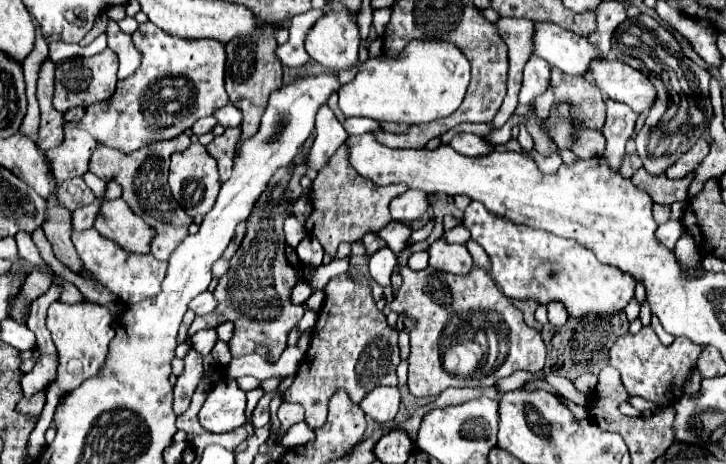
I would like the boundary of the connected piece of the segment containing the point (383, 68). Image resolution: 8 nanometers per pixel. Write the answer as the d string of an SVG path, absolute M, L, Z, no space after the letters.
M410 41L396 57L378 55L366 59L354 81L340 87L340 111L346 117L360 115L376 121L394 121L406 125L428 123L454 113L470 83L470 63L464 53L446 41Z

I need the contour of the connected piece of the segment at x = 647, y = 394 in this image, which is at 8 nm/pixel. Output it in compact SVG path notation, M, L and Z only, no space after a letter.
M648 325L642 327L638 333L624 333L622 337L618 337L608 357L610 357L610 365L620 371L622 385L630 395L640 395L646 401L654 403L658 409L664 409L668 405L676 405L684 395L686 377L696 367L702 349L704 347L694 345L684 337L676 337L670 347L664 347L656 337L654 329Z

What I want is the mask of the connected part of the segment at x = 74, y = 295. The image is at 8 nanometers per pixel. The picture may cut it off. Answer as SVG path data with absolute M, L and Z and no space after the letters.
M52 277L52 279L56 279L56 281L62 285L60 301L64 301L64 303L84 303L84 301L88 301L72 283L68 283L68 281L64 281L64 279L58 279L58 277Z

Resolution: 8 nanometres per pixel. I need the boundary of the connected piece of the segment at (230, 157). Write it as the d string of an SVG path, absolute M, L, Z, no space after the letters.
M226 129L220 137L214 137L212 143L206 145L208 153L218 161L218 171L220 179L226 181L230 177L230 165L234 163L234 145L238 141L240 129Z

